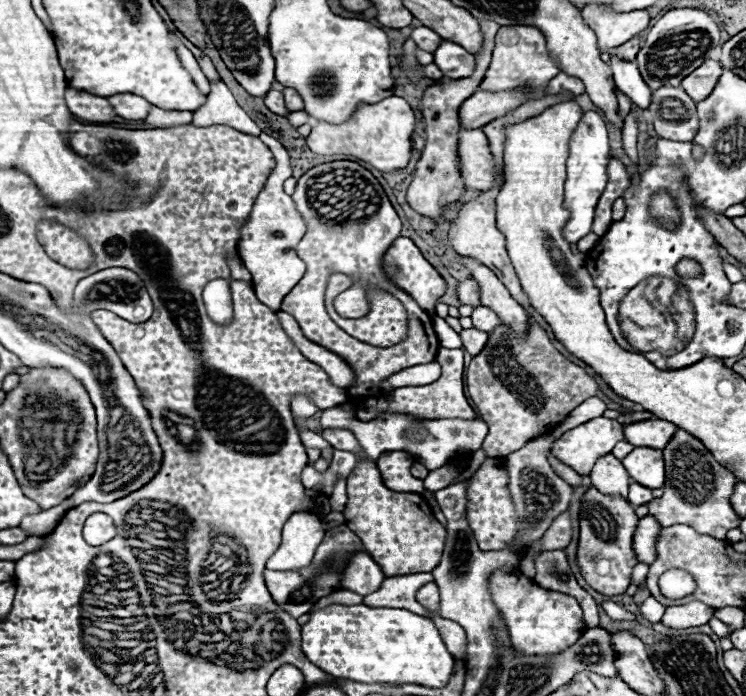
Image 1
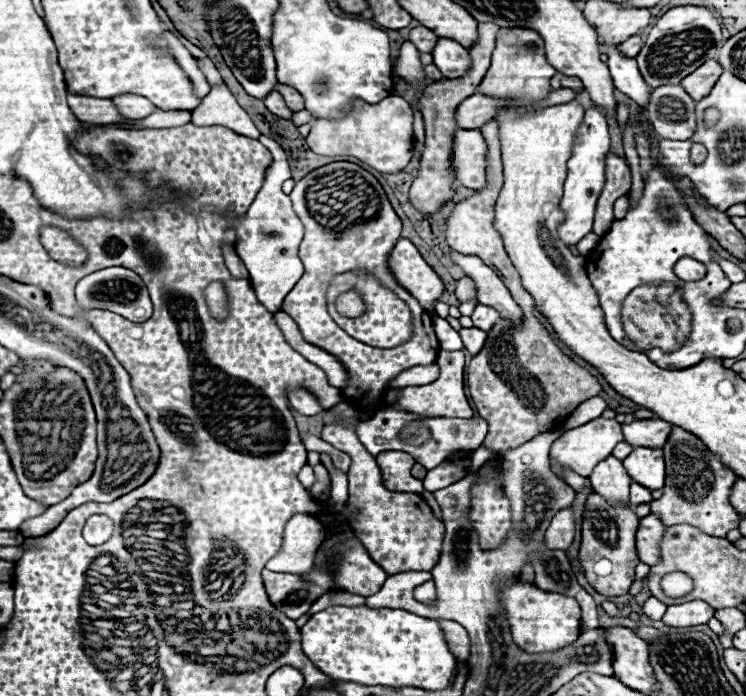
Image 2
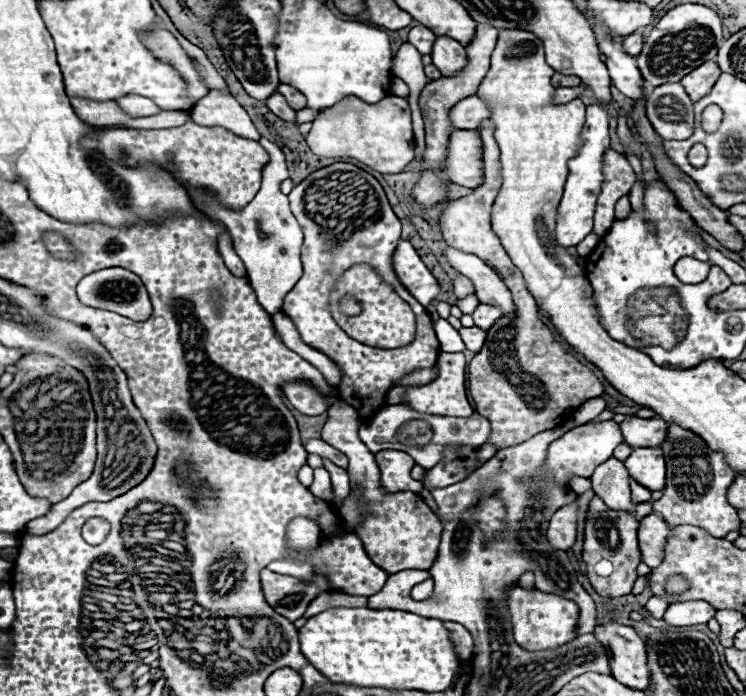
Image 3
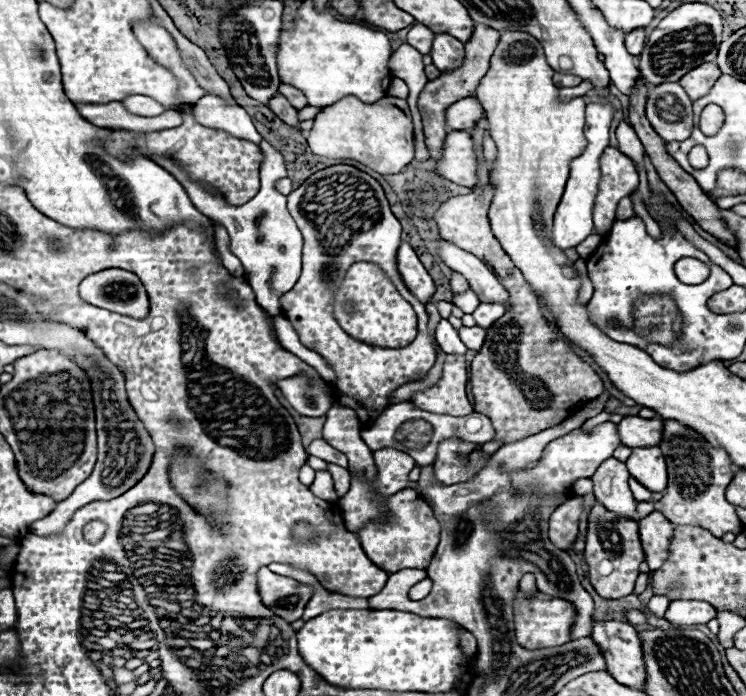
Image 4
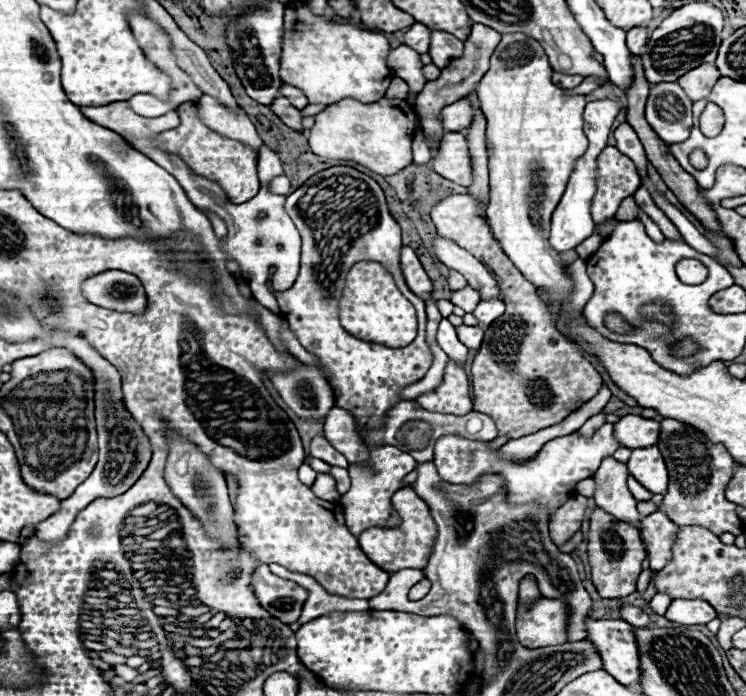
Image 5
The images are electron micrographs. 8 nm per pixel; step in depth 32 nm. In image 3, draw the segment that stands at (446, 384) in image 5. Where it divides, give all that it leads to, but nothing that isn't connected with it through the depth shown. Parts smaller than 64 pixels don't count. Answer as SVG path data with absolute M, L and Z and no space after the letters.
M440 352L440 376L436 382L422 388L412 388L402 400L410 408L426 414L442 416L472 416L472 406L466 398L466 362L464 353Z

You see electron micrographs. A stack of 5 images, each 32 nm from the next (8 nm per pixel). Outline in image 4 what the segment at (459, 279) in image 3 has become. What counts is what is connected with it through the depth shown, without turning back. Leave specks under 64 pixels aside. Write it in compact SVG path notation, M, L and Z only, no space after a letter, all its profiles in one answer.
M452 272L452 276L450 276L450 288L452 288L452 292L454 292L454 294L458 294L458 292L468 290L468 288L470 288L470 284L468 284L468 280L466 280L462 274Z

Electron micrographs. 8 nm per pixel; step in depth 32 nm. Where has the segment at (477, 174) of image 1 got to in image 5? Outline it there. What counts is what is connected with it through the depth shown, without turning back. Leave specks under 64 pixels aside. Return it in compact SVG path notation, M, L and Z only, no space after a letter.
M446 132L440 140L438 154L430 160L430 164L434 172L454 184L472 184L472 160L462 132Z

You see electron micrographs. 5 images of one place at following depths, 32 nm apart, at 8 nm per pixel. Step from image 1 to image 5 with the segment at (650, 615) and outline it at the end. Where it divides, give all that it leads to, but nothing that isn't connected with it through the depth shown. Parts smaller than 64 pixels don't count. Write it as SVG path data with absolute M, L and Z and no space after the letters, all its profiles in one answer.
M658 592L658 594L656 594L652 600L650 600L650 608L662 616L662 614L666 612L666 608L668 608L668 604L670 604L670 602L672 602L672 598L670 598L668 594Z

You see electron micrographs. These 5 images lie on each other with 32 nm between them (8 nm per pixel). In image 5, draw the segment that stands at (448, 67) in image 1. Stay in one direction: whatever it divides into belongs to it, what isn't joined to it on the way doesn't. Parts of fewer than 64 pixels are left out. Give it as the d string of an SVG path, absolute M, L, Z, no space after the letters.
M430 30L428 54L432 56L432 64L436 64L438 68L446 68L454 58L462 54L462 50L464 50L464 44L452 34L442 30Z

